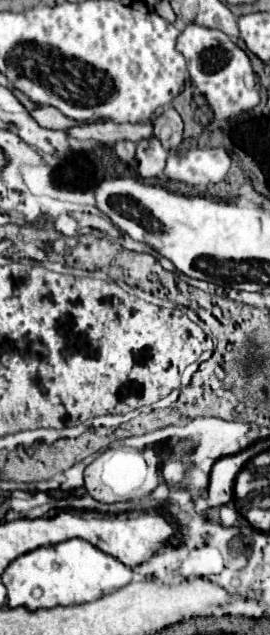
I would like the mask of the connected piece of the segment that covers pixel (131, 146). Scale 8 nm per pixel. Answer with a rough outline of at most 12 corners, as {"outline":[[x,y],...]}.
{"outline":[[118,141],[116,155],[122,161],[132,161],[136,143]]}

